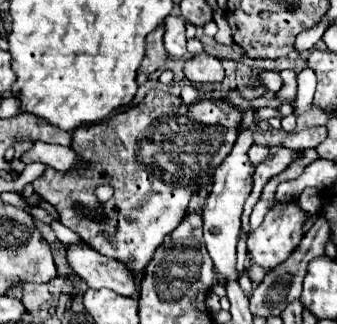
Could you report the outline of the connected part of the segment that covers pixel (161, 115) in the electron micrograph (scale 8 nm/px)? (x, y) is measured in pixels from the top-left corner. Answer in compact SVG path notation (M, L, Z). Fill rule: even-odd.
M153 88L135 108L113 114L109 120L93 124L87 130L79 128L73 134L71 148L75 154L93 154L87 160L87 168L71 168L67 172L47 168L45 174L33 182L33 188L43 200L51 202L59 210L61 224L79 234L87 246L99 254L123 262L131 270L137 290L141 290L145 268L155 250L163 244L165 236L181 224L191 196L195 196L213 180L217 166L221 166L221 162L229 156L229 150L237 140L241 114L243 112L239 108L223 100L199 100L187 106L179 96ZM99 184L109 184L115 188L115 194L107 204L99 204L95 198L95 188ZM77 208L83 208L89 214L79 214Z

